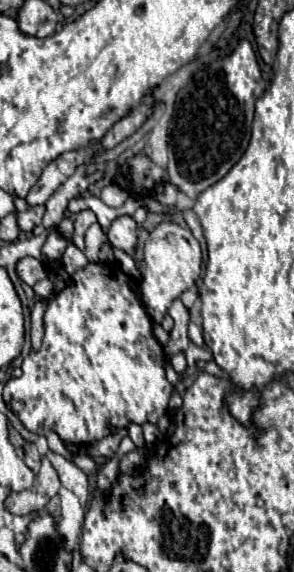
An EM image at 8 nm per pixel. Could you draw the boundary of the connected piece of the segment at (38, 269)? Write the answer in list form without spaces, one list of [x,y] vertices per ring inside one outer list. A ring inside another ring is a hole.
[[[22,258],[20,262],[18,262],[18,266],[16,266],[16,270],[18,270],[18,276],[28,284],[28,286],[34,286],[38,280],[42,280],[42,278],[46,278],[46,266],[44,266],[44,262],[42,260],[36,260],[36,258]]]

